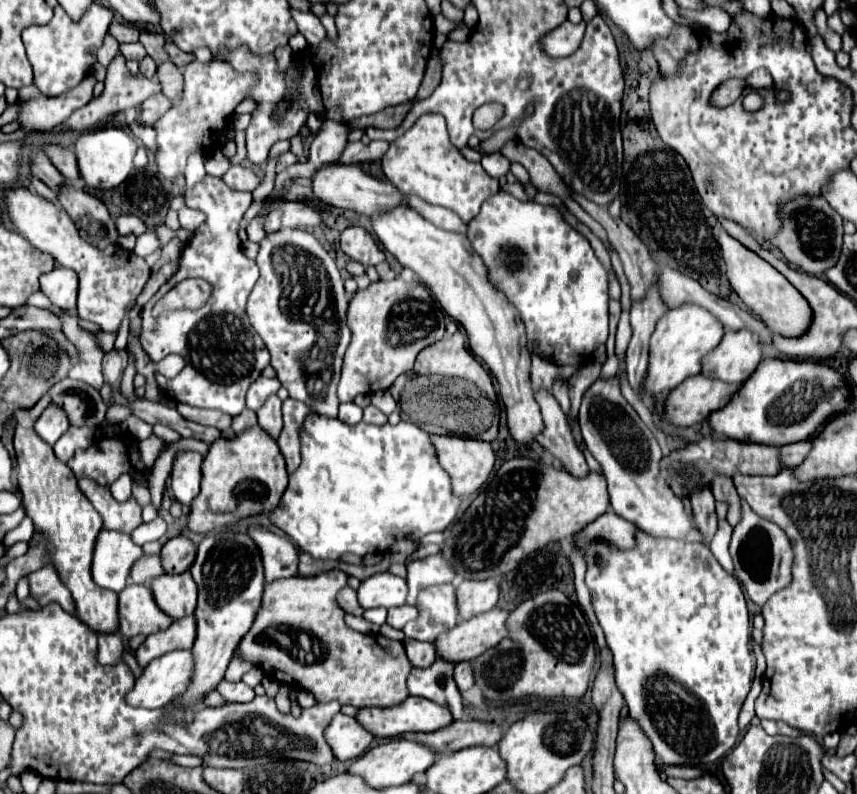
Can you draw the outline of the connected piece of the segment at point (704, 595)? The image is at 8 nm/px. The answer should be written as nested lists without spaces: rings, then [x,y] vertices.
[[[639,531],[639,535],[637,535],[635,549],[619,551],[619,549],[611,549],[605,543],[593,543],[585,551],[585,561],[587,561],[585,583],[591,591],[591,603],[597,613],[597,619],[605,631],[607,645],[611,647],[613,657],[615,657],[617,687],[621,689],[621,693],[625,697],[631,717],[635,717],[639,721],[639,725],[651,739],[657,759],[663,761],[665,765],[691,765],[691,767],[715,763],[719,757],[729,753],[733,749],[733,745],[737,743],[737,737],[739,737],[737,717],[739,717],[739,711],[745,703],[745,697],[747,697],[747,693],[751,689],[751,681],[753,681],[753,659],[751,659],[753,653],[751,653],[751,645],[749,645],[751,619],[747,613],[747,605],[745,605],[745,597],[743,597],[743,589],[741,589],[739,581],[719,565],[719,561],[713,557],[713,553],[709,551],[707,545],[683,543],[681,539],[655,539],[643,531]]]

